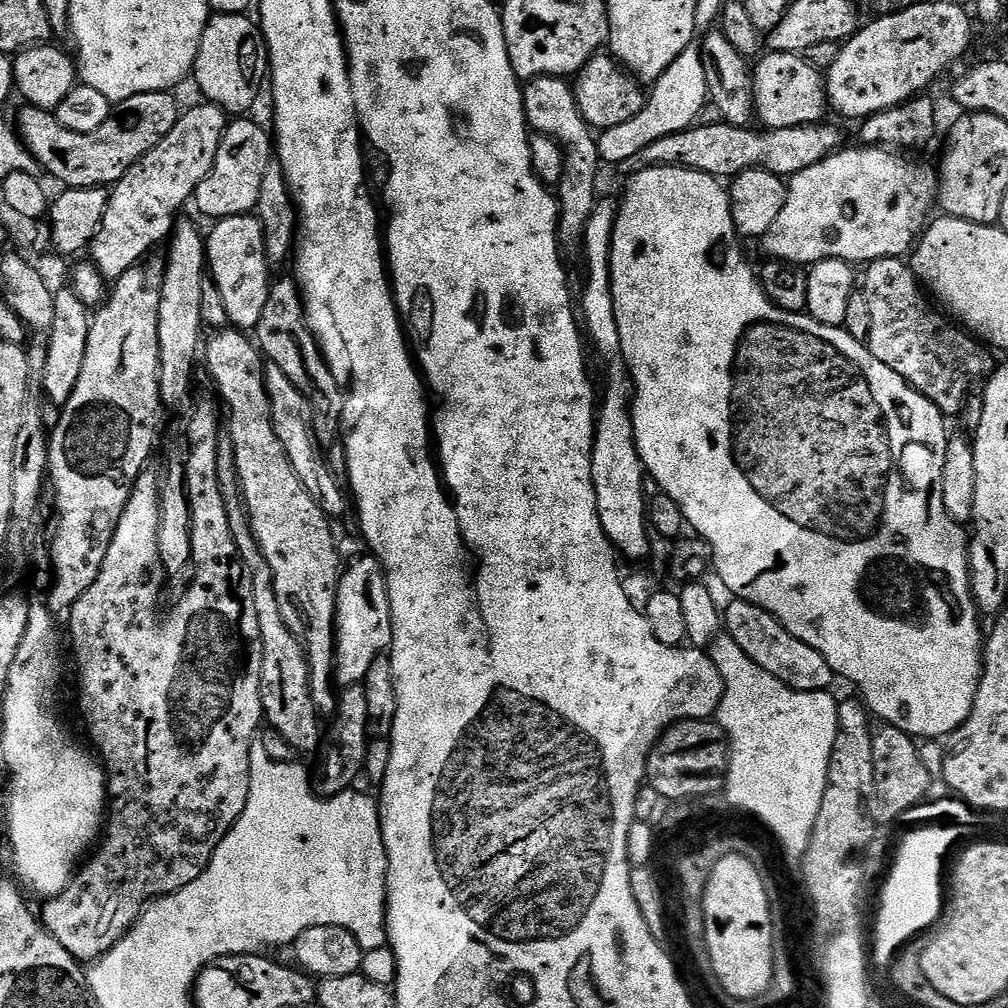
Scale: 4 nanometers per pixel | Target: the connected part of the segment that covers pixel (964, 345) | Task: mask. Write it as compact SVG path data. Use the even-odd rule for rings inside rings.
M903 259L873 260L867 265L866 271L868 273L862 276L862 290L866 294L866 302L870 302L870 334L866 343L872 359L894 370L896 376L901 376L913 392L918 392L923 399L929 400L945 418L958 415L964 408L964 399L967 398L972 383L980 379L983 381L989 375L988 356L983 352L985 349L967 331L957 327L947 315L939 316L932 309L933 301L916 279L916 273Z

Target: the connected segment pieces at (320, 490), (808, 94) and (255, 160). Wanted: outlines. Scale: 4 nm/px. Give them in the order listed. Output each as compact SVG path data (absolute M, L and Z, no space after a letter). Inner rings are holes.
M265 363L264 385L270 398L274 430L278 434L282 446L287 450L294 470L303 480L310 498L314 498L314 502L318 502L318 506L328 517L337 518L336 516L340 516L344 512L344 492L340 489L335 474L328 470L327 462L320 457L319 450L321 451L321 449L318 447L316 433L309 427L313 418L310 402L304 397L300 388L294 386L294 382L290 382L290 378L286 374L282 374L282 370L277 364Z
M795 52L761 55L752 68L752 93L756 116L765 129L818 124L825 119L824 111L827 113L830 108L821 69L815 68L808 59Z
M248 118L233 119L225 128L214 166L208 177L196 188L194 205L202 215L212 216L213 221L255 213L266 166L274 163L274 140L269 129L267 132L262 125L244 119Z

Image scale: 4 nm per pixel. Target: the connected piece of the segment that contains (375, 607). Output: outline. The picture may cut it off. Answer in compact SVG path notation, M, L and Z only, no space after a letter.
M371 554L343 569L336 599L336 670L334 680L341 689L361 683L370 666L392 646L392 607L384 565Z

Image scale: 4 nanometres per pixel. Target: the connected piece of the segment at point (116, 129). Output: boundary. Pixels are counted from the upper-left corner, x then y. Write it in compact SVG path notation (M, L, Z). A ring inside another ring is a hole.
M171 91L134 94L134 98L115 105L110 118L90 134L78 134L62 126L55 111L31 106L24 106L20 117L14 120L14 128L39 167L61 180L64 188L108 188L118 183L138 158L150 154L150 150L174 130L182 104L172 95Z

